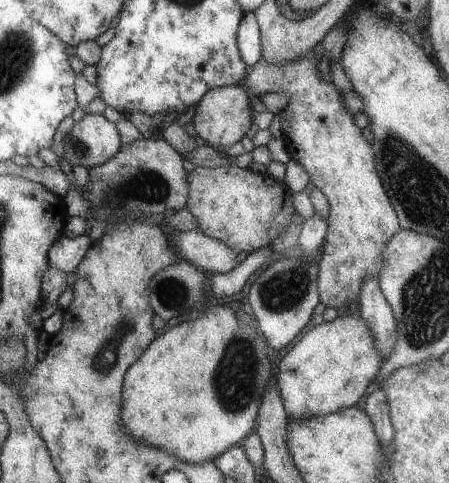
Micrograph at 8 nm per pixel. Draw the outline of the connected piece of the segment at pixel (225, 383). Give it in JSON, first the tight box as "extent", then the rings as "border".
{"extent":[121,301,272,463],"border":[[[207,301],[206,305],[198,309],[200,313],[197,317],[180,323],[159,335],[155,335],[147,343],[147,347],[143,349],[143,355],[127,369],[127,373],[123,377],[123,395],[121,395],[121,427],[123,427],[123,433],[127,433],[129,437],[133,437],[139,443],[145,443],[145,445],[155,447],[155,449],[163,449],[163,451],[167,451],[169,455],[173,455],[175,459],[179,459],[183,463],[213,462],[213,459],[219,453],[243,441],[250,434],[251,429],[254,428],[253,425],[255,425],[259,403],[263,399],[265,387],[272,384],[267,383],[269,381],[269,361],[271,361],[269,355],[271,355],[271,352],[263,337],[257,335],[253,327],[241,325],[237,321],[237,313],[220,304],[222,303],[218,301],[216,304],[213,304],[212,301]]]}

